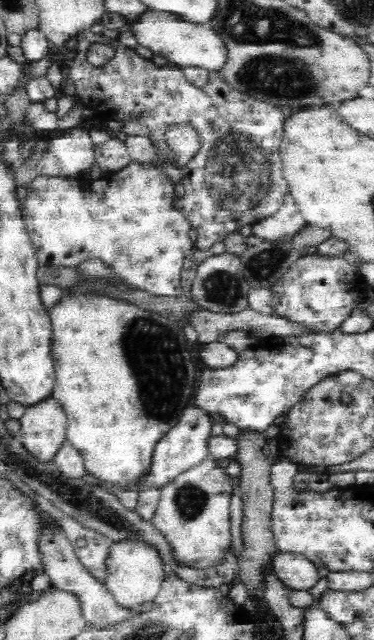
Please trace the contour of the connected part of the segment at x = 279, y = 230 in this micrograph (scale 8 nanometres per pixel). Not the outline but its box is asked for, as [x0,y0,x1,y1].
[252,190,305,240]

